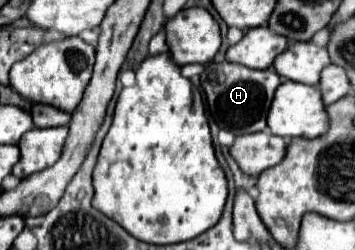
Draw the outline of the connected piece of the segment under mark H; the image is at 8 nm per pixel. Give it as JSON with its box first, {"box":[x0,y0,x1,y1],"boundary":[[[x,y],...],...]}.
{"box":[200,62,282,136],"boundary":[[[210,62],[204,66],[204,72],[200,76],[200,84],[208,98],[208,108],[212,118],[226,130],[234,132],[236,136],[262,132],[266,128],[266,116],[268,108],[272,104],[274,92],[280,86],[282,78],[272,70],[250,70],[242,64],[232,62]]]}

